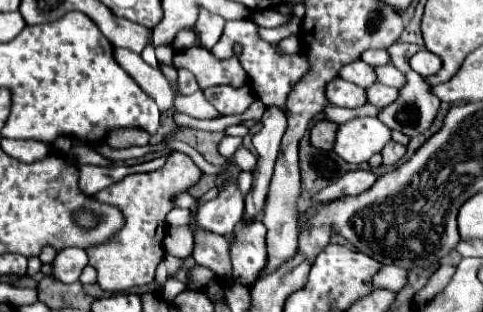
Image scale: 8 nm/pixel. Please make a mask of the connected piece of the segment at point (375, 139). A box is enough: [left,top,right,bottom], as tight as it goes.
[333,116,391,164]

